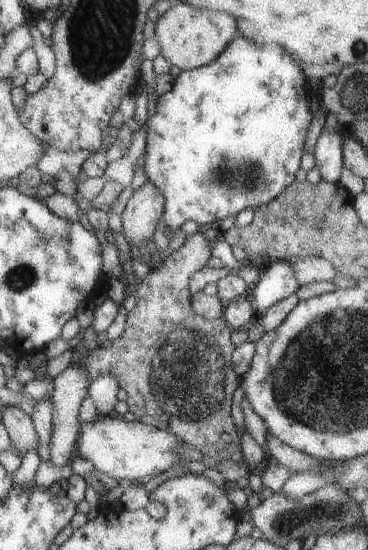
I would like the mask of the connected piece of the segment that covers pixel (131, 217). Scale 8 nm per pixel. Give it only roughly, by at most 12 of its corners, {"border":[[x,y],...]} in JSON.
{"border":[[150,181],[130,196],[122,233],[140,247],[162,220],[164,195]]}

